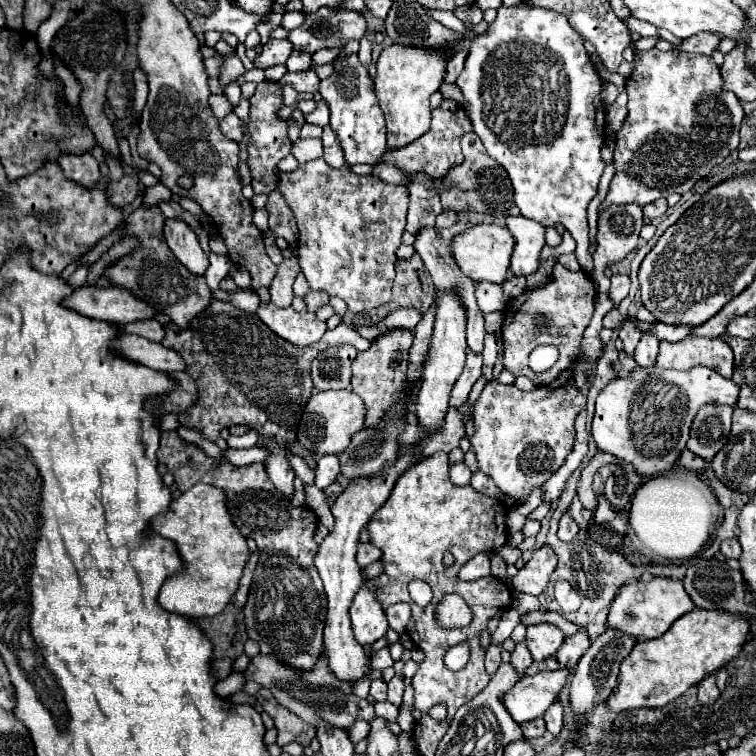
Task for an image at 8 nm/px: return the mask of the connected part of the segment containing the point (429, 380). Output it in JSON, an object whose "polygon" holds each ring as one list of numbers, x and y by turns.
{"polygon":[[436,291,436,321,432,329,430,349,424,359,422,379,420,387,416,389,416,401,414,401,414,413,418,417,418,425,422,429,428,429,428,433,440,431,440,425,444,425,444,415,448,411,448,399,450,391,462,373,464,359,466,359,466,335,464,335,464,323,466,323,466,311,460,307,460,299,452,299,448,291]]}

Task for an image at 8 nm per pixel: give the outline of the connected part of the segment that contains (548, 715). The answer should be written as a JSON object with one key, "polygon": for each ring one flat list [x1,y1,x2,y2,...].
{"polygon":[[556,699,556,703,544,713,544,721,546,721,546,729,552,733,552,735,560,735,560,729,562,729,562,705,560,701]]}

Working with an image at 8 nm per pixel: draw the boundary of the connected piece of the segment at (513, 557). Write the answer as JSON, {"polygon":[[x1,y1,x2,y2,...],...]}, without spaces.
{"polygon":[[505,543,495,552,499,554,508,565,515,564,523,554,518,548,512,548,509,543]]}

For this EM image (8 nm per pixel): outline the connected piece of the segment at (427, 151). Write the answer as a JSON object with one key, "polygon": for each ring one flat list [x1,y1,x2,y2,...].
{"polygon":[[444,99,442,105,432,111,432,127,420,139,416,139,416,143,410,143,408,147,404,147,400,151,386,151,382,155,382,161,396,165,398,169,402,169,408,175,426,173,432,179,440,179,446,175,448,169,462,163,460,137,466,131,472,131,472,125,470,125,470,119,468,119,464,107,452,99]]}

